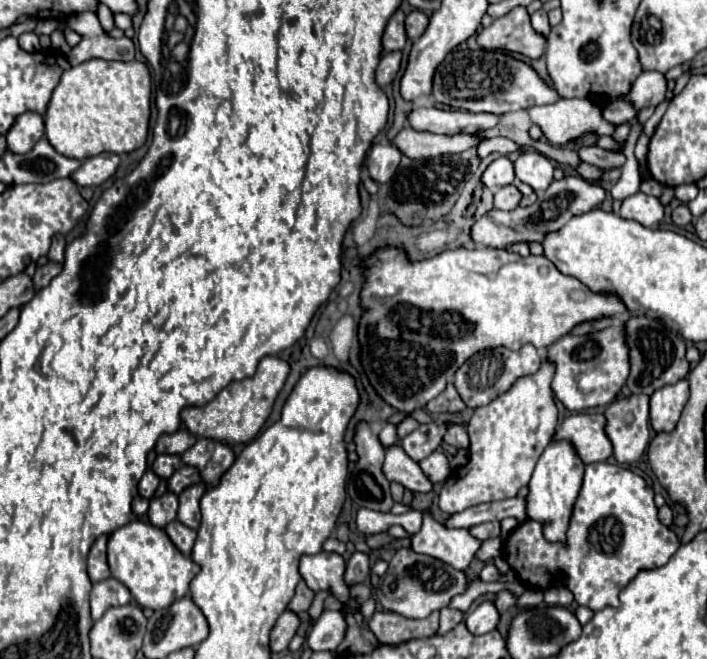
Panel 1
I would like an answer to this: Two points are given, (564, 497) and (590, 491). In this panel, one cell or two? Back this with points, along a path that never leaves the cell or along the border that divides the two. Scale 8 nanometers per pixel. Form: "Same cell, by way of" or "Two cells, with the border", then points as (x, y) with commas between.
Two cells, with the border (527, 519), (538, 520), (540, 523), (543, 523), (543, 536), (546, 536), (547, 540), (551, 542), (565, 541), (571, 512), (582, 486), (586, 465)

